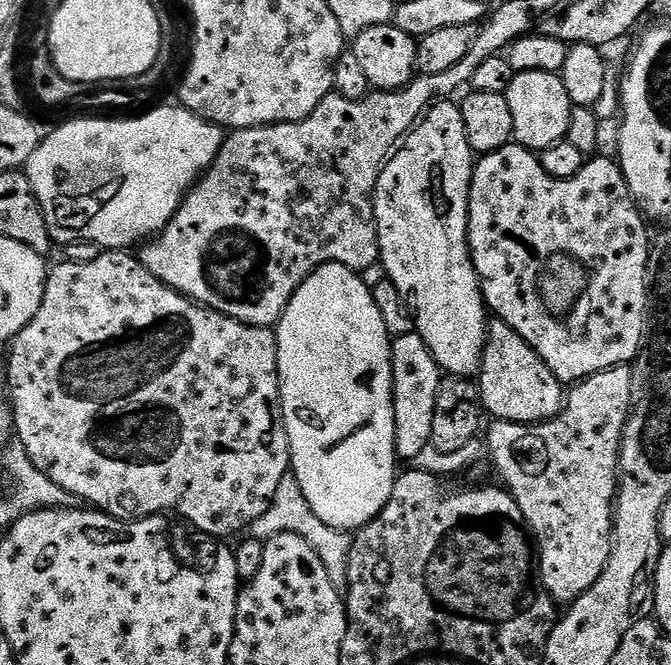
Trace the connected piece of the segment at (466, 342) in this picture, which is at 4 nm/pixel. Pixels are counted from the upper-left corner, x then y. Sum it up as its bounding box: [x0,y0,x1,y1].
[374,102,490,378]

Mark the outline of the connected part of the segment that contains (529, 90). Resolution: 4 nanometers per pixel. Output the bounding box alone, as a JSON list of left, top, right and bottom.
[506,70,574,154]

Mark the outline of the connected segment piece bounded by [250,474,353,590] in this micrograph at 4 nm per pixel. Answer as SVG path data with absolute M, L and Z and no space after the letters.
M291 474L284 476L282 482L278 482L278 491L275 492L266 514L262 514L262 518L253 522L250 536L253 540L267 542L283 532L293 532L306 538L306 542L314 546L318 558L322 558L322 566L326 566L326 574L330 574L330 582L334 582L336 588L347 589L348 555L352 549L353 533L343 532L334 526L326 526L326 522L322 522L322 518L318 518L318 514L310 510L310 502L306 502L306 494L302 494L302 486L298 486L298 478Z

